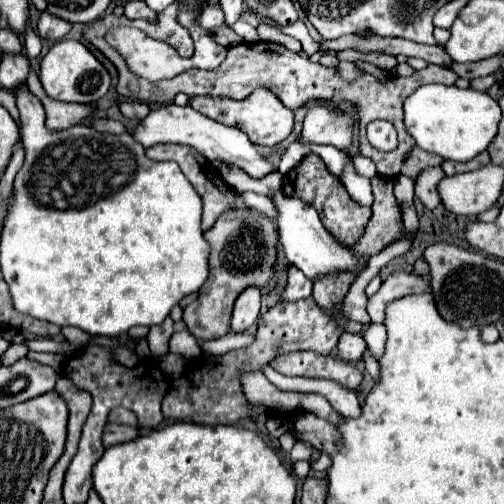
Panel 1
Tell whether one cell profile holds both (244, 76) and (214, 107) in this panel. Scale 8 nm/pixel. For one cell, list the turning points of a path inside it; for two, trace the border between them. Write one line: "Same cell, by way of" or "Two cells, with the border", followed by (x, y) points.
Two cells, with the border (189, 99), (194, 96), (208, 95), (243, 100), (250, 96), (254, 90), (266, 88), (266, 90), (273, 92), (282, 101), (282, 104), (294, 113)

